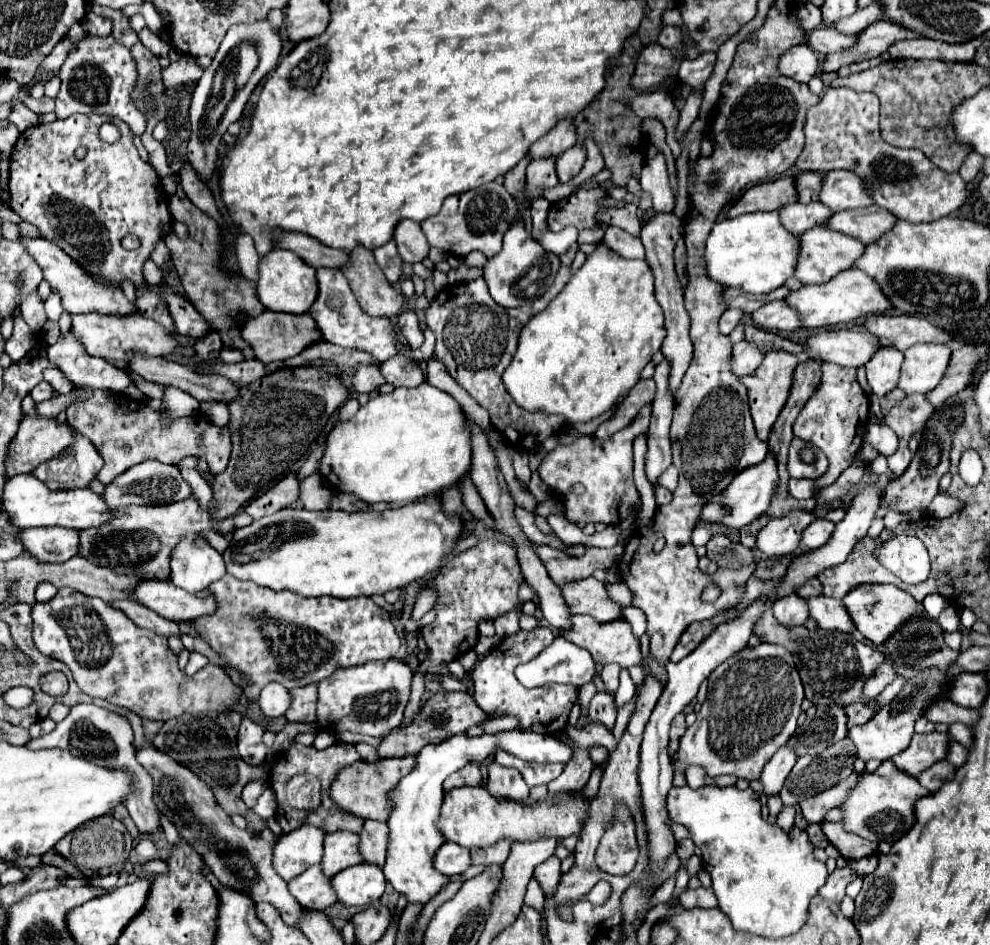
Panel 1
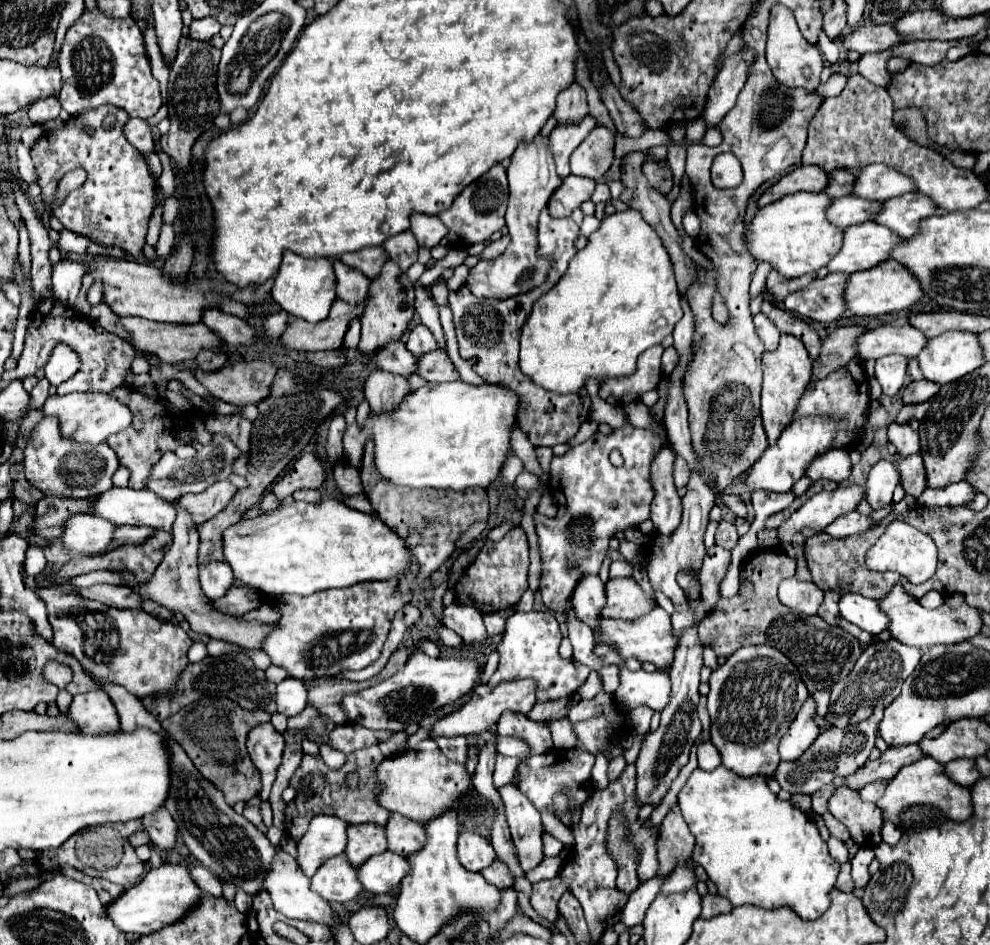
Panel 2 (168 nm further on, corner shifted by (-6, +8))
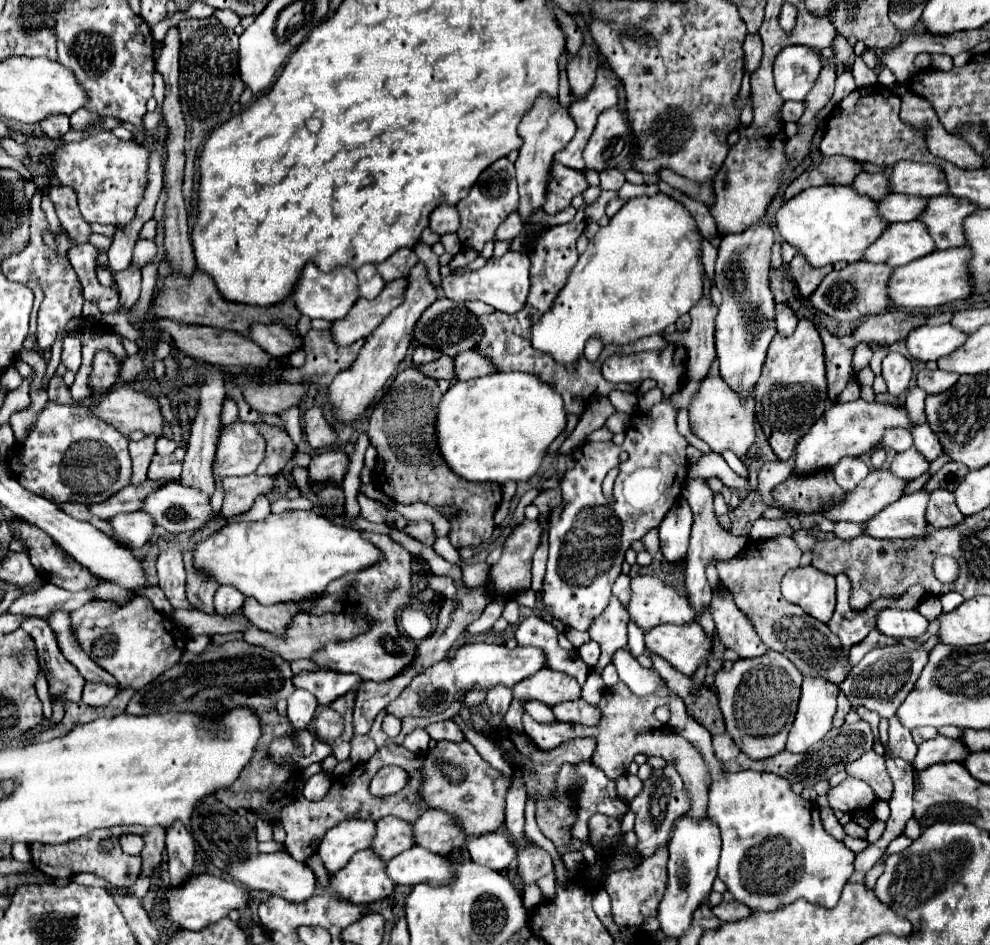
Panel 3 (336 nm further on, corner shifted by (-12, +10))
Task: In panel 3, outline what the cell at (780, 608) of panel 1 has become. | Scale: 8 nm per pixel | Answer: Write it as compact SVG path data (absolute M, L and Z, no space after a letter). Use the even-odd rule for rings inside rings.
M812 566L796 568L782 578L782 596L826 624L834 612L836 584L830 574Z

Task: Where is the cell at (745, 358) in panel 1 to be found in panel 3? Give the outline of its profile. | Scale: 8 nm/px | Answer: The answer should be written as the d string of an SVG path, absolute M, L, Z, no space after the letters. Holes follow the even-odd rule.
M776 304L776 332L782 336L790 336L798 324L796 314L786 304Z

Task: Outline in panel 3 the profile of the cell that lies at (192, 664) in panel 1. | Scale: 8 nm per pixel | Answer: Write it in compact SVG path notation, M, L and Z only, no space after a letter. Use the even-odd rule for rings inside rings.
M190 636L188 642L186 642L186 650L198 654L198 652L202 652L208 644L210 644L210 638L208 638L208 636Z

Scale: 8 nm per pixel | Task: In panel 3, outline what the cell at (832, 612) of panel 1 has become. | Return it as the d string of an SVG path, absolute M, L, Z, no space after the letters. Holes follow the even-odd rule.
M882 608L876 614L876 630L892 638L920 636L928 626L928 620L918 610Z

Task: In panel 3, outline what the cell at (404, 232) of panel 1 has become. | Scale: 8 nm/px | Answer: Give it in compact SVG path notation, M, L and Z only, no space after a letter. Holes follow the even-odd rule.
M442 204L440 208L436 208L430 216L430 230L444 236L448 232L456 232L458 226L460 226L460 218L458 218L458 212L454 206L446 206Z

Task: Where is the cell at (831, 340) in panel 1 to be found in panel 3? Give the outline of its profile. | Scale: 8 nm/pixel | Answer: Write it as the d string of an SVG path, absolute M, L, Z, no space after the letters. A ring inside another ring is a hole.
M922 324L912 328L912 332L908 332L904 344L912 358L920 362L928 362L928 360L938 360L942 356L948 356L958 346L962 346L964 340L966 334L962 334L950 324L940 324L940 326Z

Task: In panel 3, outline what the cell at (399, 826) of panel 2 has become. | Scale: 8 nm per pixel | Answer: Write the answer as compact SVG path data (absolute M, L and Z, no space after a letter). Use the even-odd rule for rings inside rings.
M426 810L420 820L412 824L414 844L436 854L450 854L464 844L466 834L452 824L452 816L440 810Z

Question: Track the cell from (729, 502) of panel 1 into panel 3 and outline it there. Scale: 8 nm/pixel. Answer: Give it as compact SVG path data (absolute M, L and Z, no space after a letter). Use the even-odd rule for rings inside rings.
M862 398L856 402L846 402L846 404L836 402L836 404L828 406L824 416L820 420L816 420L816 424L798 440L798 444L794 448L796 464L794 464L792 476L812 474L812 472L830 468L842 456L862 456L864 452L868 452L880 444L882 432L886 428L894 428L894 426L912 430L912 424L906 418L904 408L896 408L896 406L882 404L882 402L870 404L870 402L864 402Z

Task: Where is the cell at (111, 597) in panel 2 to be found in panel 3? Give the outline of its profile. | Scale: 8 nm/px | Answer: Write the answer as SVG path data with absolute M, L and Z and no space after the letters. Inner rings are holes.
M46 584L40 590L18 598L10 606L10 612L20 616L28 614L40 616L40 618L46 618L52 612L72 612L84 606L86 602L92 602L94 600L92 592L94 588L84 588L84 592L68 592L64 588L56 588L54 584Z

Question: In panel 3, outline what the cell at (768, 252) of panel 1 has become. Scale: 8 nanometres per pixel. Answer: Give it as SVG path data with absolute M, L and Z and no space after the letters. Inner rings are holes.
M816 186L800 192L776 210L780 236L804 256L812 268L822 268L838 260L856 262L862 252L886 230L886 220L876 212L876 202L858 196L850 186Z

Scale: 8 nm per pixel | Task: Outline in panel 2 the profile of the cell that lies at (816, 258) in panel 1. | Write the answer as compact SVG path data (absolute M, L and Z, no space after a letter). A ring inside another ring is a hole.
M864 222L862 226L850 226L844 230L842 250L828 264L830 272L860 272L878 266L890 258L890 252L902 244L902 236L894 234L890 228Z

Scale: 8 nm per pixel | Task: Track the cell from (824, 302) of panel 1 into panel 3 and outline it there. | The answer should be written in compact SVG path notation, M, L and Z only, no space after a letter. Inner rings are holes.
M950 248L950 250L934 250L928 256L922 256L920 260L912 260L912 264L894 268L890 278L888 278L888 300L890 306L894 308L906 308L906 310L918 310L918 308L934 308L952 300L960 300L960 298L968 298L972 292L972 286L968 284L968 272L966 272L966 264L968 264L968 248Z

